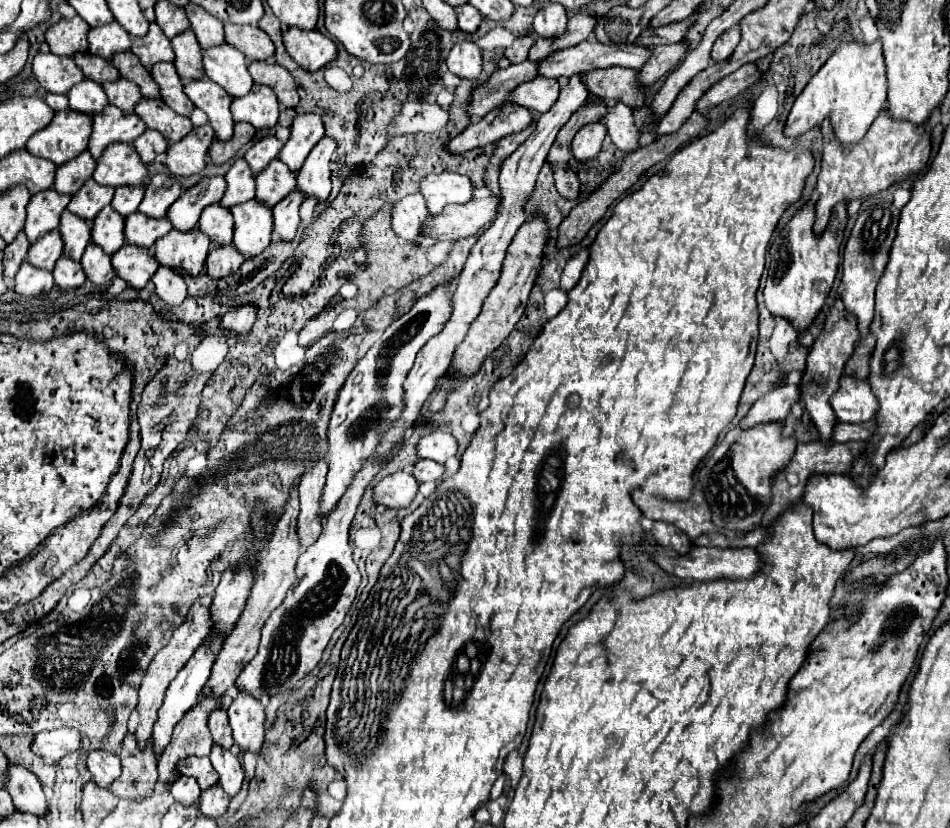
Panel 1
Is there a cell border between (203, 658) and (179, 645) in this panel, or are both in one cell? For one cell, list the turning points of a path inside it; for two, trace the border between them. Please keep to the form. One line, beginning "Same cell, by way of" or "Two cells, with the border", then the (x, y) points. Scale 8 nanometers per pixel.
Two cells, with the border (155, 723), (168, 686), (176, 678), (177, 673), (188, 663), (194, 652), (203, 644), (203, 641), (211, 634)

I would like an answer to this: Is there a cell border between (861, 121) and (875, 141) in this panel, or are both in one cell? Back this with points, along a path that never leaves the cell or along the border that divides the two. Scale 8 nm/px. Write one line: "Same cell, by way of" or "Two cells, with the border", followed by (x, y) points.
Two cells, with the border (846, 147), (855, 147), (856, 144), (859, 144), (864, 139), (864, 136), (867, 136), (868, 130), (875, 123), (880, 112), (886, 109)

